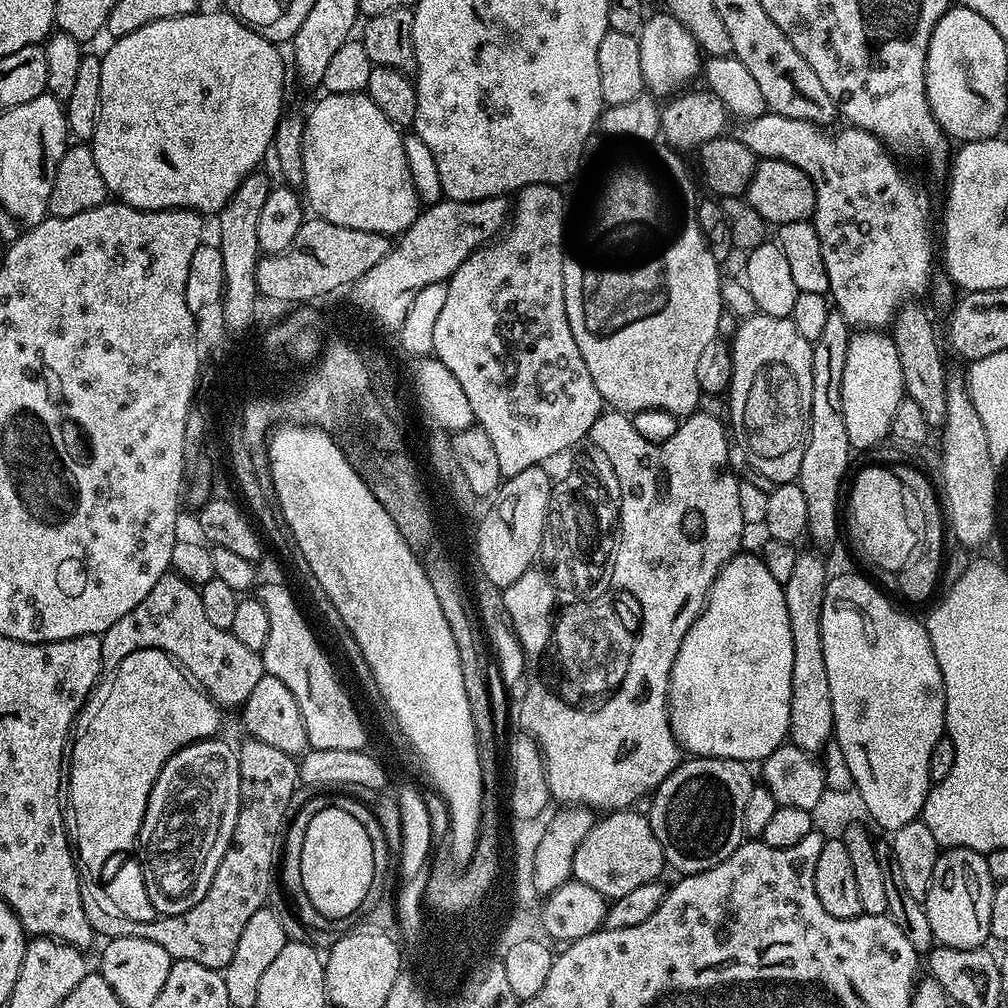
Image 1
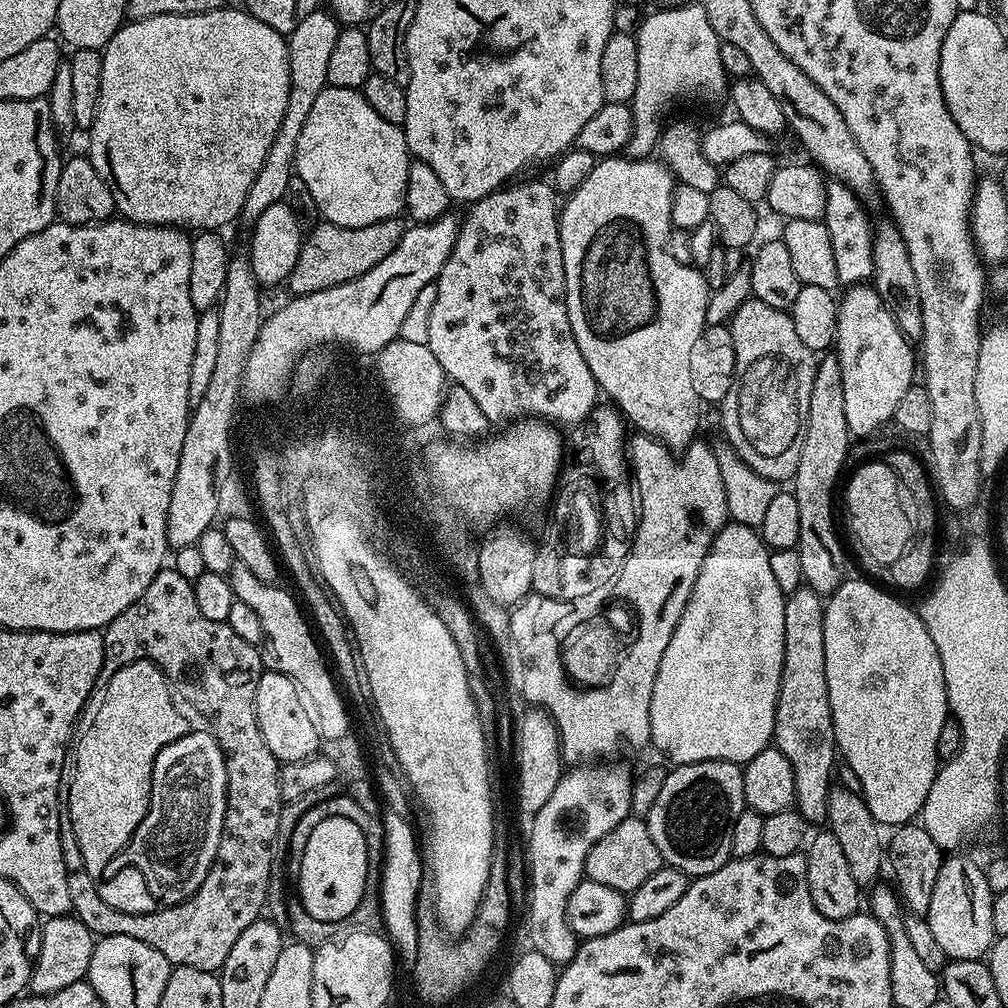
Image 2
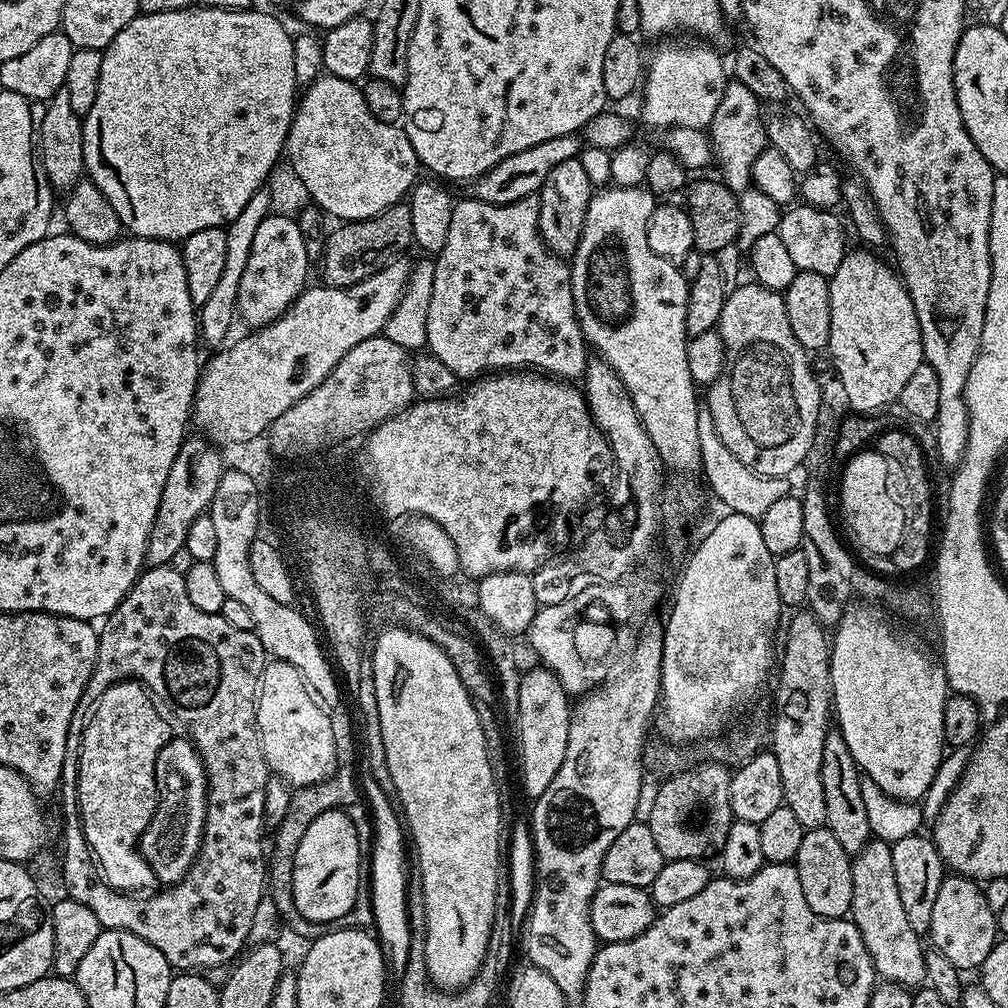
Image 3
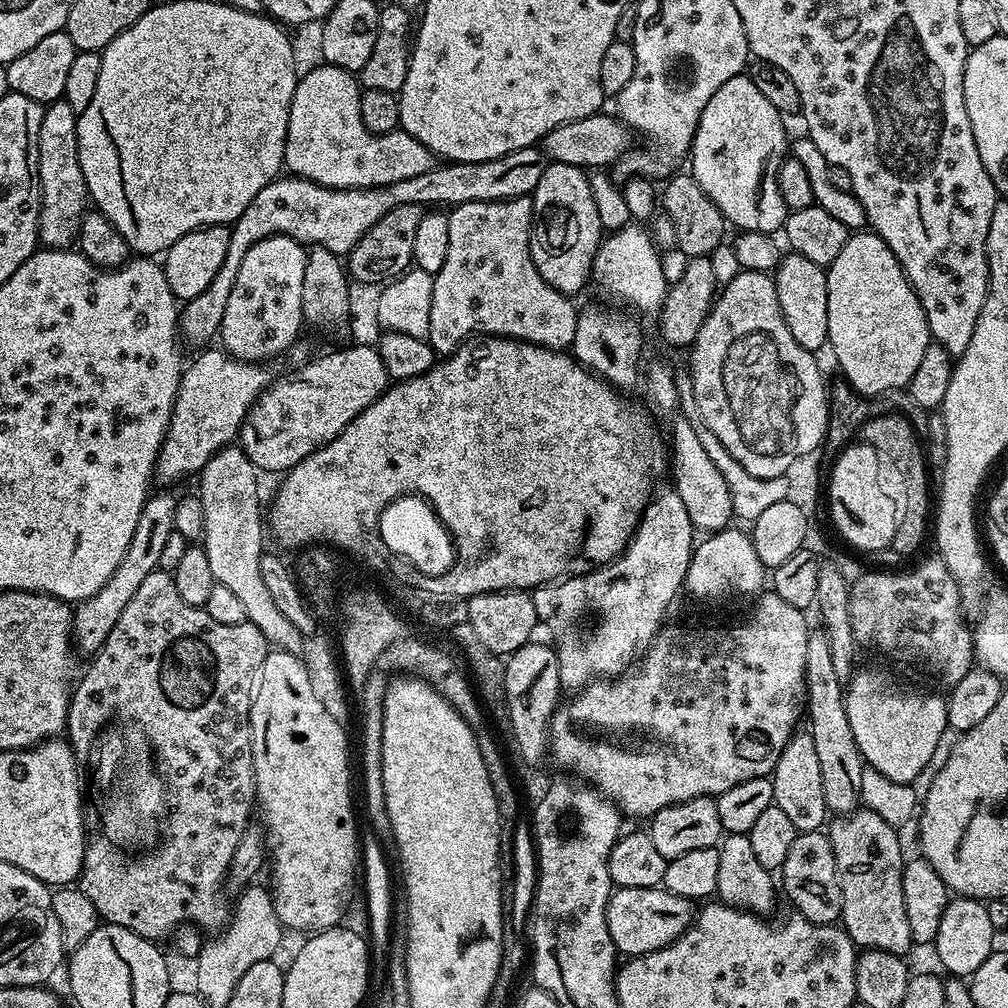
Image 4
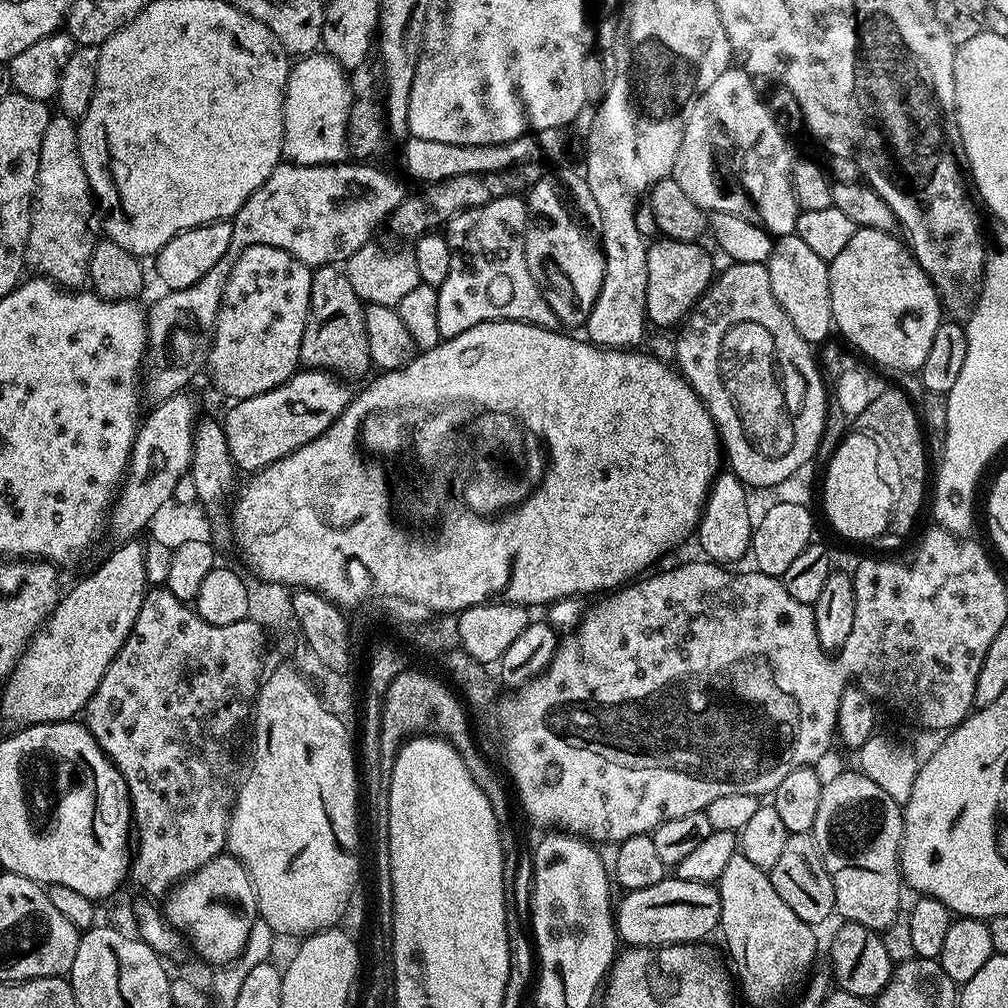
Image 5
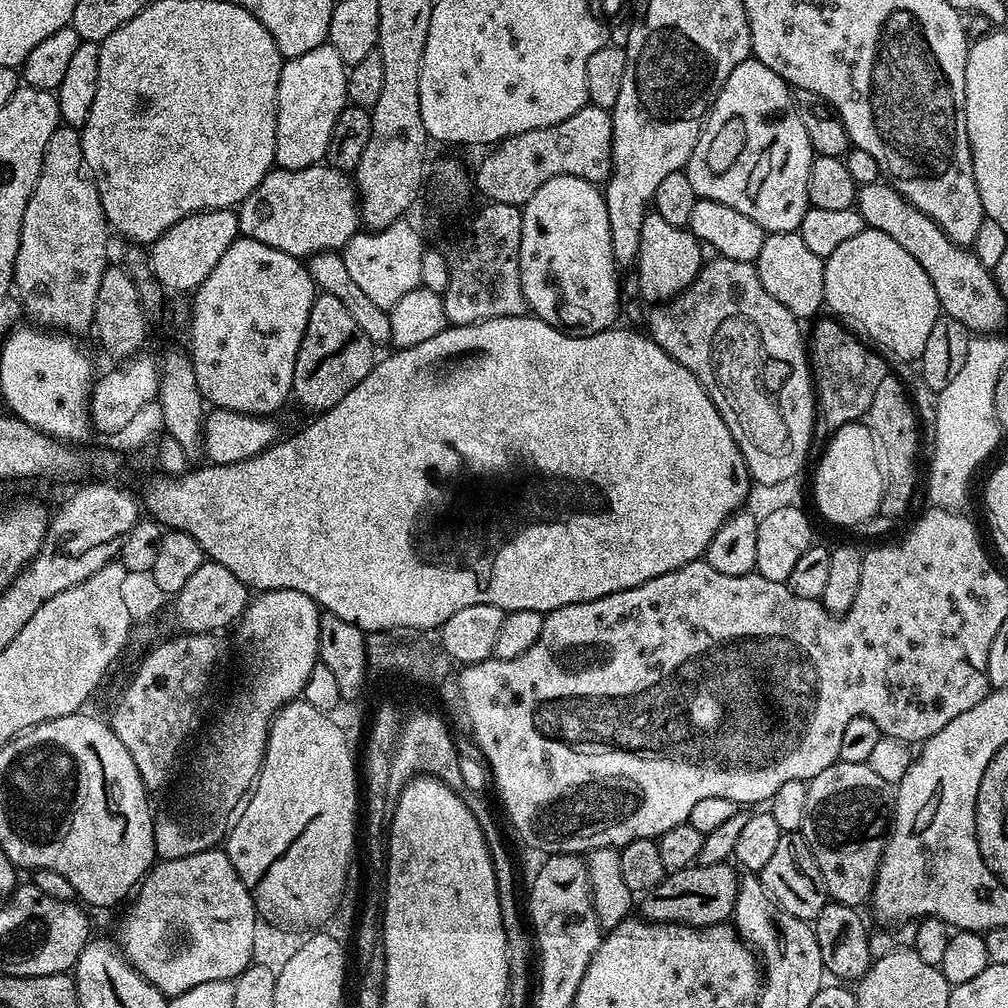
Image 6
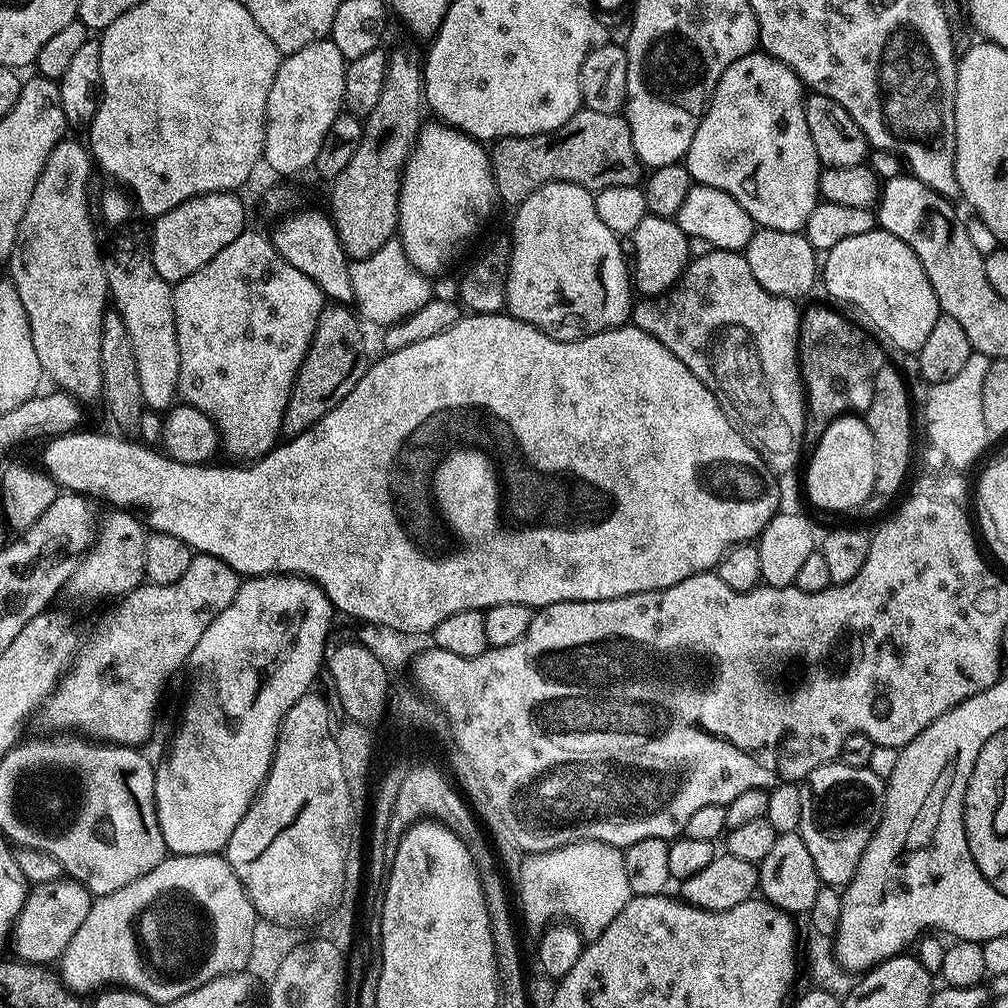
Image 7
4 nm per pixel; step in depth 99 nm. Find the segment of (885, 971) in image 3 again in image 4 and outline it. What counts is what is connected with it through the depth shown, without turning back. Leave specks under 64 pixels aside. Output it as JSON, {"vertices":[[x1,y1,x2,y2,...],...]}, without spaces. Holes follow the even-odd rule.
{"vertices":[[865,806,857,807,855,812,837,815,827,825,826,831,830,846,834,846,834,862,842,886,840,920,852,943,860,950,877,948,895,956,913,951,910,922,906,922,906,902,902,894,906,855,900,845,901,833]]}

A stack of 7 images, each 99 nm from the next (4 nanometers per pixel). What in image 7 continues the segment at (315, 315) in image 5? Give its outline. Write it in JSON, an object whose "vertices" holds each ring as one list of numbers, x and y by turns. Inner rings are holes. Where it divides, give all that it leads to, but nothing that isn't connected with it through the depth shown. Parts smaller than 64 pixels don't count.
{"vertices":[[332,302,318,314,310,346,296,371,290,398,286,402,282,429,285,437,291,438,310,430,310,426,330,414,330,410,334,410,334,406,338,406,338,402,342,402,342,398,346,398,346,394,350,394,364,376,364,344,360,341,357,317,351,312,352,317,348,311,345,305]]}

